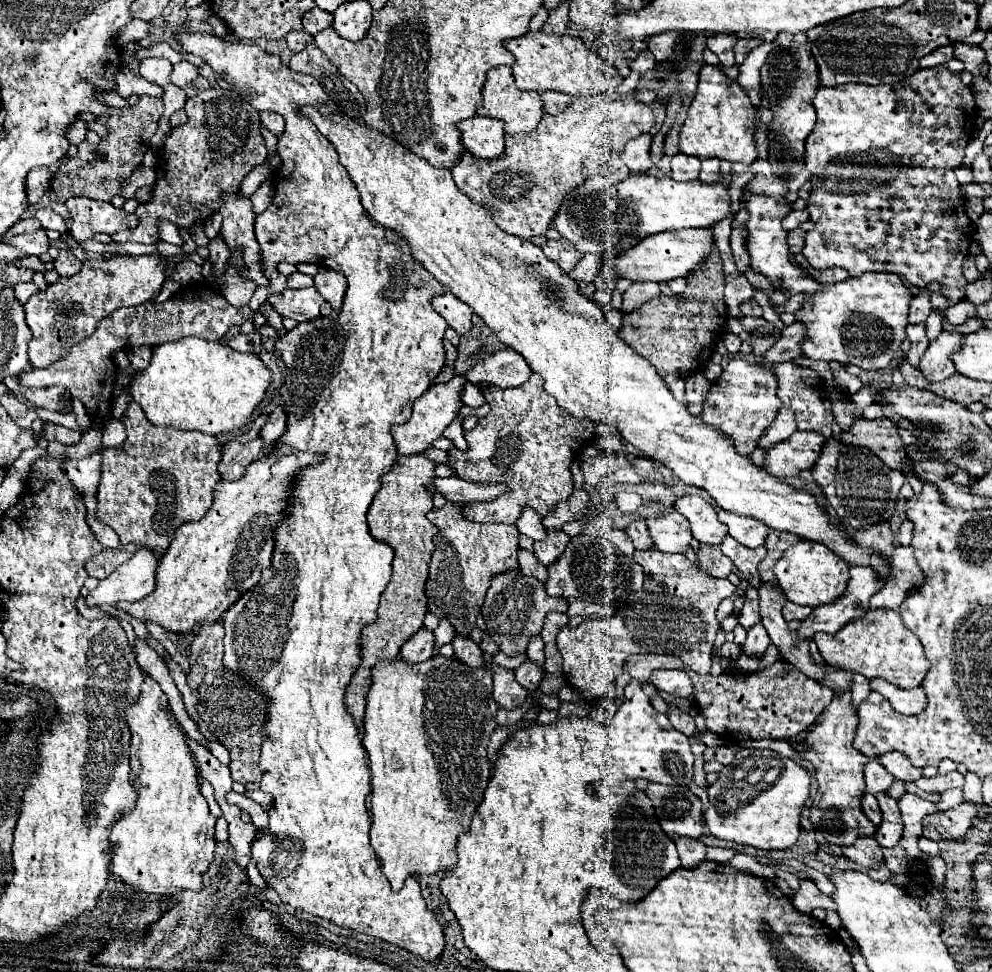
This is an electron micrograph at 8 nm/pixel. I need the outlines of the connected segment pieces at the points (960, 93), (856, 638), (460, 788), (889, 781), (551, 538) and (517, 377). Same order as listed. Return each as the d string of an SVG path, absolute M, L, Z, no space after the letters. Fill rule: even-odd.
M934 66L934 68L920 68L916 74L908 76L908 80L896 82L896 84L880 84L880 86L868 86L868 84L840 84L840 86L820 86L816 90L816 96L812 100L812 106L816 110L816 126L806 138L806 154L804 164L806 170L812 174L812 192L806 200L806 210L810 214L810 220L816 224L812 232L806 234L806 246L802 254L816 270L826 270L832 266L846 268L850 276L862 276L864 272L896 272L904 274L906 280L916 288L926 288L930 282L938 282L942 286L942 294L948 298L948 306L958 304L964 298L966 278L962 274L962 260L968 256L968 248L972 242L972 222L964 212L964 200L960 196L960 184L954 176L954 168L962 164L964 160L964 148L970 142L972 128L976 124L976 106L974 96L968 86L962 84L960 74L950 72L946 66Z
M884 608L868 610L862 618L852 620L836 634L818 632L814 636L814 642L818 644L820 656L824 658L826 664L848 672L858 672L868 680L884 678L898 688L920 686L930 668L922 652L920 640L916 640L916 636L902 624L900 614L894 610L884 610ZM850 630L858 630L858 632L850 632Z
M434 656L428 658L426 662L420 664L406 664L402 660L396 662L388 662L388 664L378 664L372 670L374 676L374 684L368 692L368 706L366 706L366 718L364 718L364 736L362 736L362 744L368 752L368 764L370 764L370 806L372 806L372 828L370 828L370 846L378 858L378 862L382 864L382 872L386 874L390 888L392 890L400 890L406 882L406 878L410 876L422 876L422 874L438 874L442 870L448 870L456 864L458 856L456 856L456 842L458 836L468 832L470 820L478 808L478 804L484 798L484 790L486 784L490 780L490 766L488 766L488 758L486 758L486 746L490 742L490 734L494 730L494 716L498 712L496 702L492 700L492 672L488 668L464 668L464 664L460 664L454 656L452 658L444 658L444 656Z
M878 758L868 760L866 770L864 770L864 774L866 774L866 792L874 794L874 796L880 794L880 792L888 792L894 784L894 776L884 772L884 768L880 764L876 764L876 760Z
M558 530L558 532L548 532L546 540L542 542L534 542L534 554L540 560L540 564L550 566L552 562L556 562L562 556L568 540L570 538L562 530Z
M504 348L496 354L486 356L482 362L474 364L462 376L470 384L488 382L498 388L516 388L532 376L532 370L528 368L526 360L516 350Z

